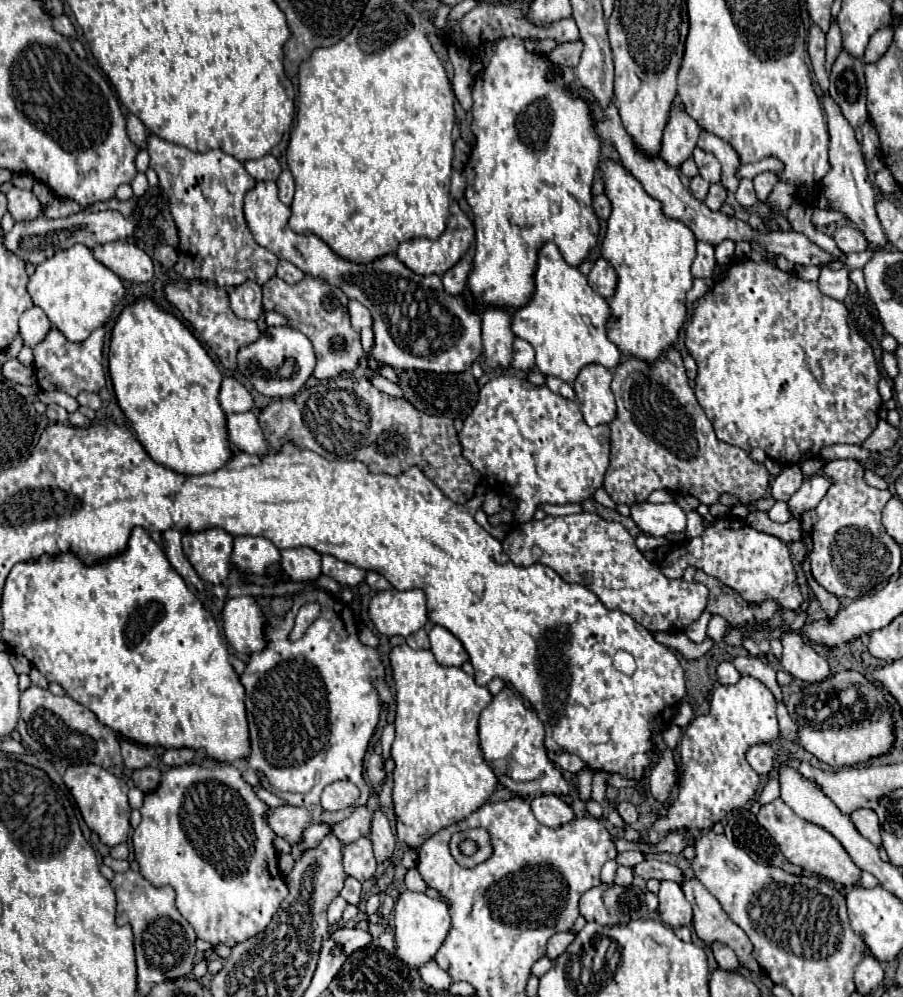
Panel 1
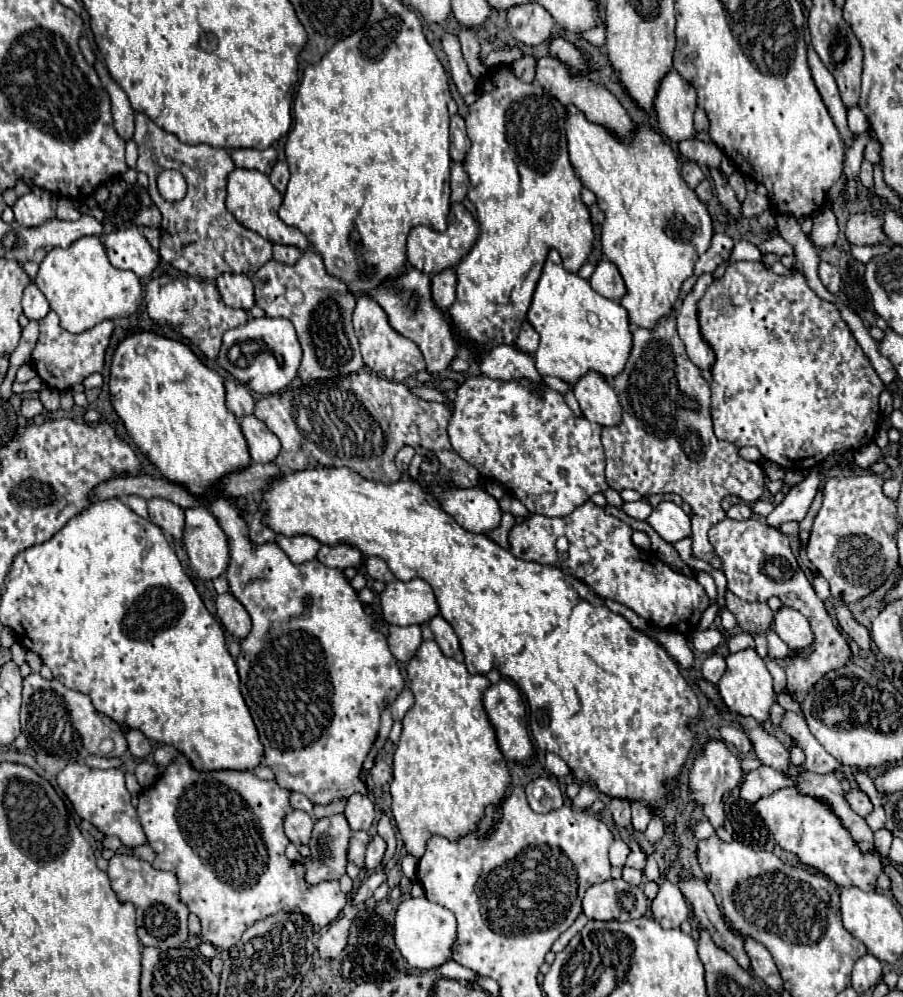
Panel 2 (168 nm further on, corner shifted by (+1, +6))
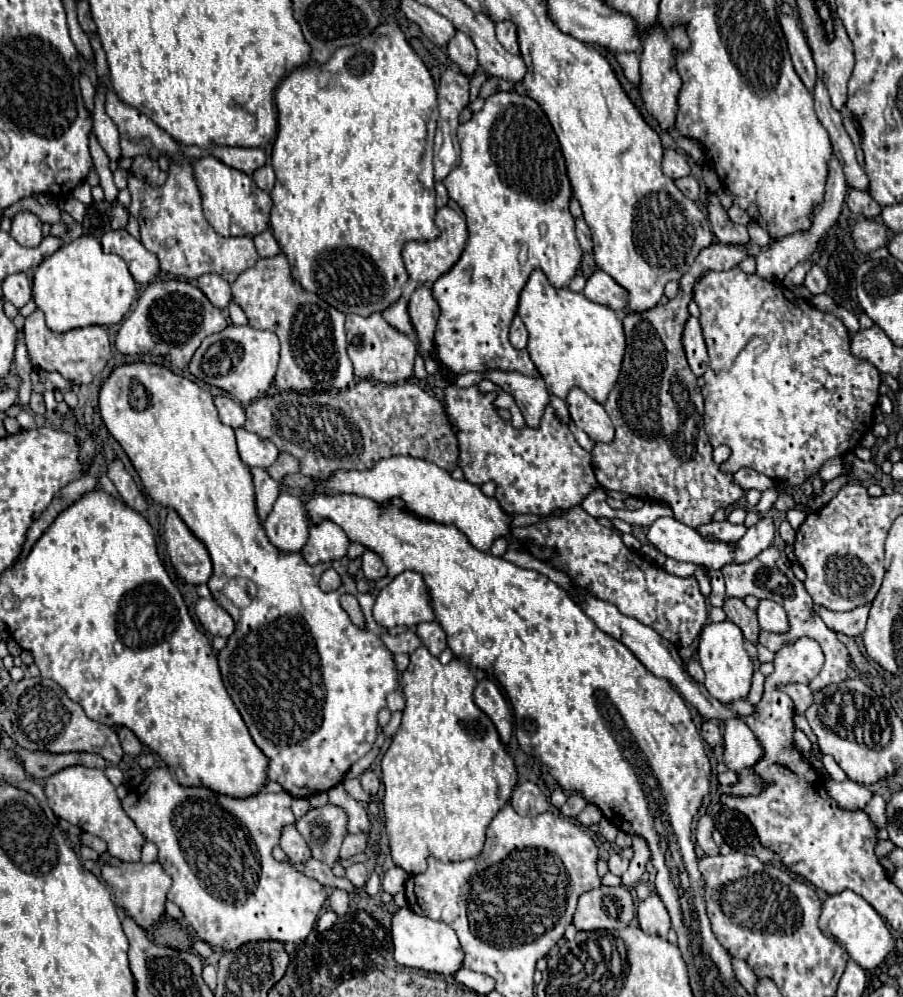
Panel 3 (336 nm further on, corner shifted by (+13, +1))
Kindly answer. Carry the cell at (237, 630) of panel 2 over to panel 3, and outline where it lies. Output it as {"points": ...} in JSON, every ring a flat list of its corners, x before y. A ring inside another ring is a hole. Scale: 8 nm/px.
{"points":[[199,599,195,605,195,615,201,627,211,635,221,635,227,639,235,629,235,621,223,607,215,603,215,599]]}

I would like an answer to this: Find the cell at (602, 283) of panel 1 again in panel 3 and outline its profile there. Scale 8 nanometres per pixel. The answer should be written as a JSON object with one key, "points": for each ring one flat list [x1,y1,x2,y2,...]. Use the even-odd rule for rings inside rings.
{"points":[[597,269,589,279,587,279,587,285,583,289,583,295,587,299,591,299,593,303,599,303,599,305,605,305,605,307,611,307,615,311,627,307,627,301,629,301,629,293,613,279,609,277,605,271]]}

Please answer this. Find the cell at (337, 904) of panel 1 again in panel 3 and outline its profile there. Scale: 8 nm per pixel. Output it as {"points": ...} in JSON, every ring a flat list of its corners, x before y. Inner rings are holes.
{"points":[[157,767,147,773,139,787,127,793,123,809,135,821,143,837,157,845,157,861,165,865,165,871,173,877,173,887,169,889,167,899,183,911,183,919,205,943,221,947,223,951,233,951,253,941,303,941,315,927,319,911,327,899,327,893,319,881,305,877,291,863,275,861,271,855,273,847,279,845,283,827,295,823,291,799,293,797,287,791,233,799,207,787,183,787,173,779,169,769]]}

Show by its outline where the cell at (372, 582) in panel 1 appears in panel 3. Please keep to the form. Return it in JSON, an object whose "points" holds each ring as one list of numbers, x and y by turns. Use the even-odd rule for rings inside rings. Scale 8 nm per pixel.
{"points":[[365,551,363,557,361,557,361,561,363,561,361,571,363,571,363,575,369,581,379,581,381,577,387,575,387,567,385,567,385,563,381,561,381,557,375,551]]}

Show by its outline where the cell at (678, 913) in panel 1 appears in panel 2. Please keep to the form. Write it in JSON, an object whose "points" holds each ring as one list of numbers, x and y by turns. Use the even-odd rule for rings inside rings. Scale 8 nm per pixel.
{"points":[[663,880,663,884,659,886,659,894,653,900,651,910,653,910,653,918,663,928,679,928,681,922,689,918,689,908,681,890,669,880]]}

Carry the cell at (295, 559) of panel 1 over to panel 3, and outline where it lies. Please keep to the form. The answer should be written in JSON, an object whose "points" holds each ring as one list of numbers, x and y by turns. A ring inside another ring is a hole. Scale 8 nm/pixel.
{"points":[[289,491,279,493,273,511,265,519,267,537,281,551,299,551,309,535,309,517,305,501]]}

